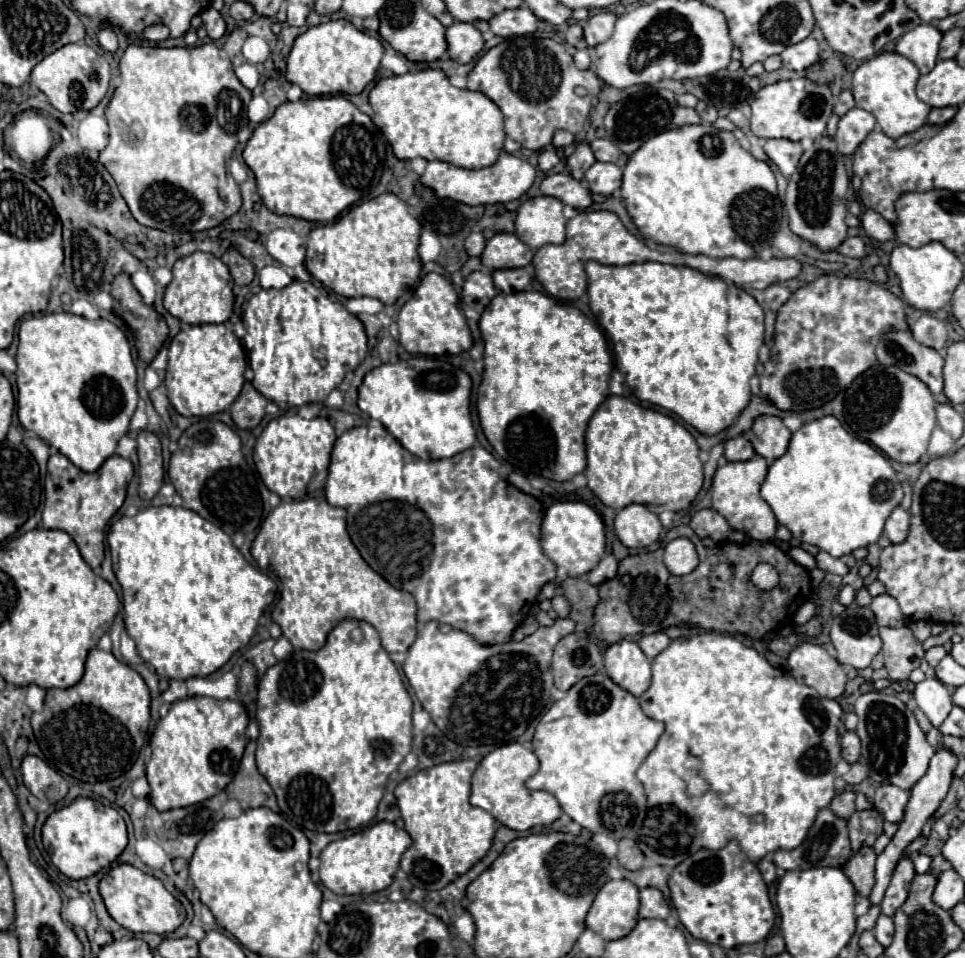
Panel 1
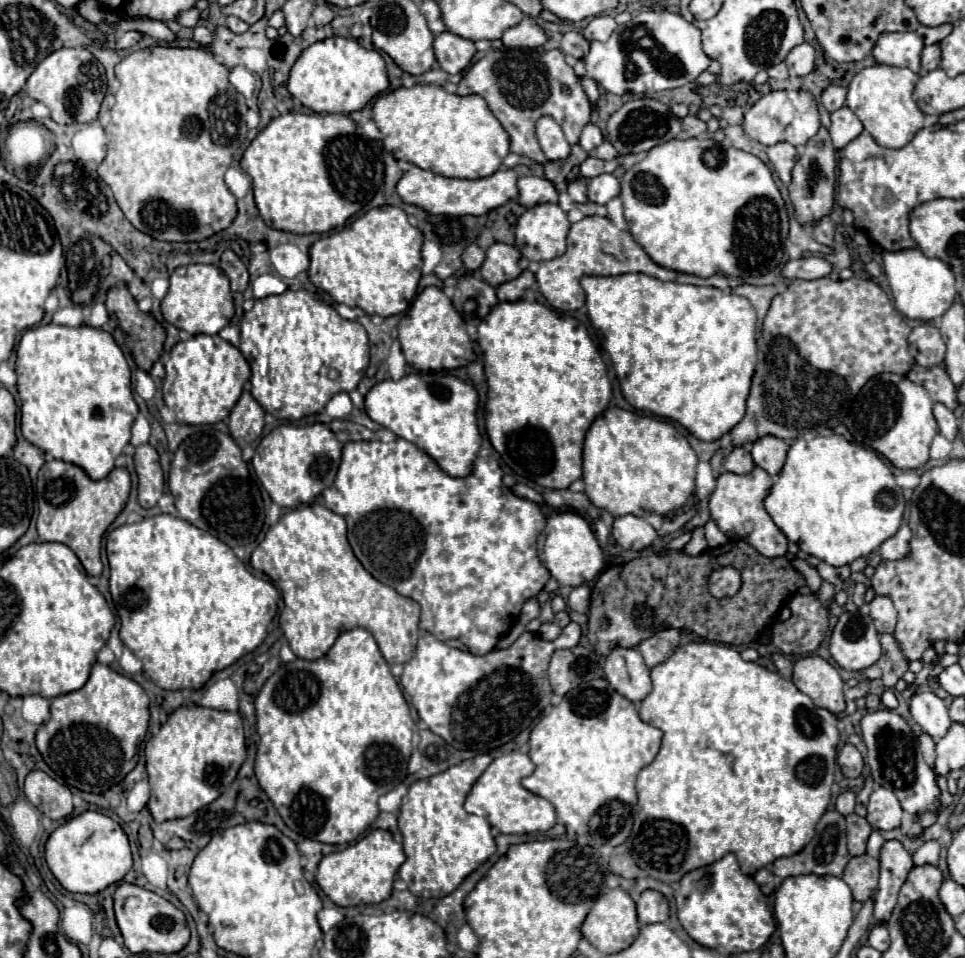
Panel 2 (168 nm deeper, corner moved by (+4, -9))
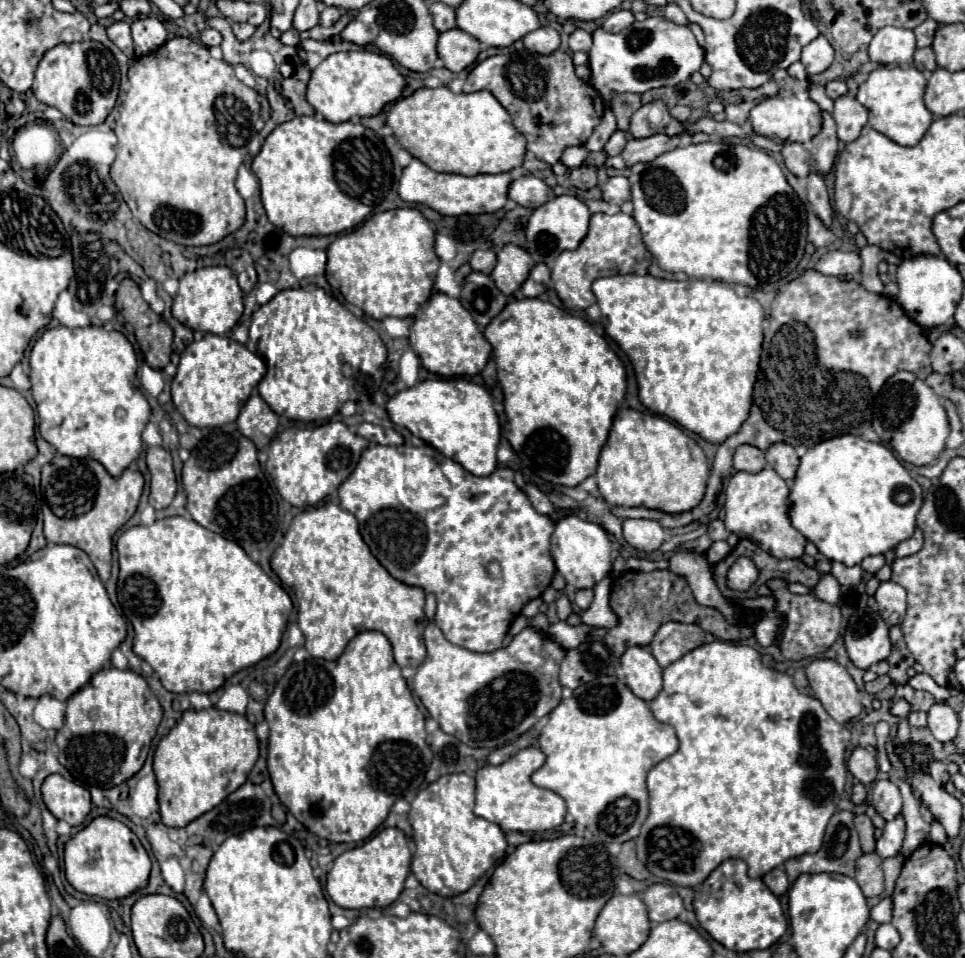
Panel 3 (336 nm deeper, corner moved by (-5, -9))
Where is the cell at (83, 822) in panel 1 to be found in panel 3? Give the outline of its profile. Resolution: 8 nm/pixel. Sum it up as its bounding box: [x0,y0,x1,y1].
[64,816,152,900]

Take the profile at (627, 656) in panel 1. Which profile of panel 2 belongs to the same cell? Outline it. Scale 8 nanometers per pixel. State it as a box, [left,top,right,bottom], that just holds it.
[603,648,651,704]

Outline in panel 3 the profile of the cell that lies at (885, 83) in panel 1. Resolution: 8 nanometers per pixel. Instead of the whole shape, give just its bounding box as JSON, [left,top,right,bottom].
[858,66,932,146]

